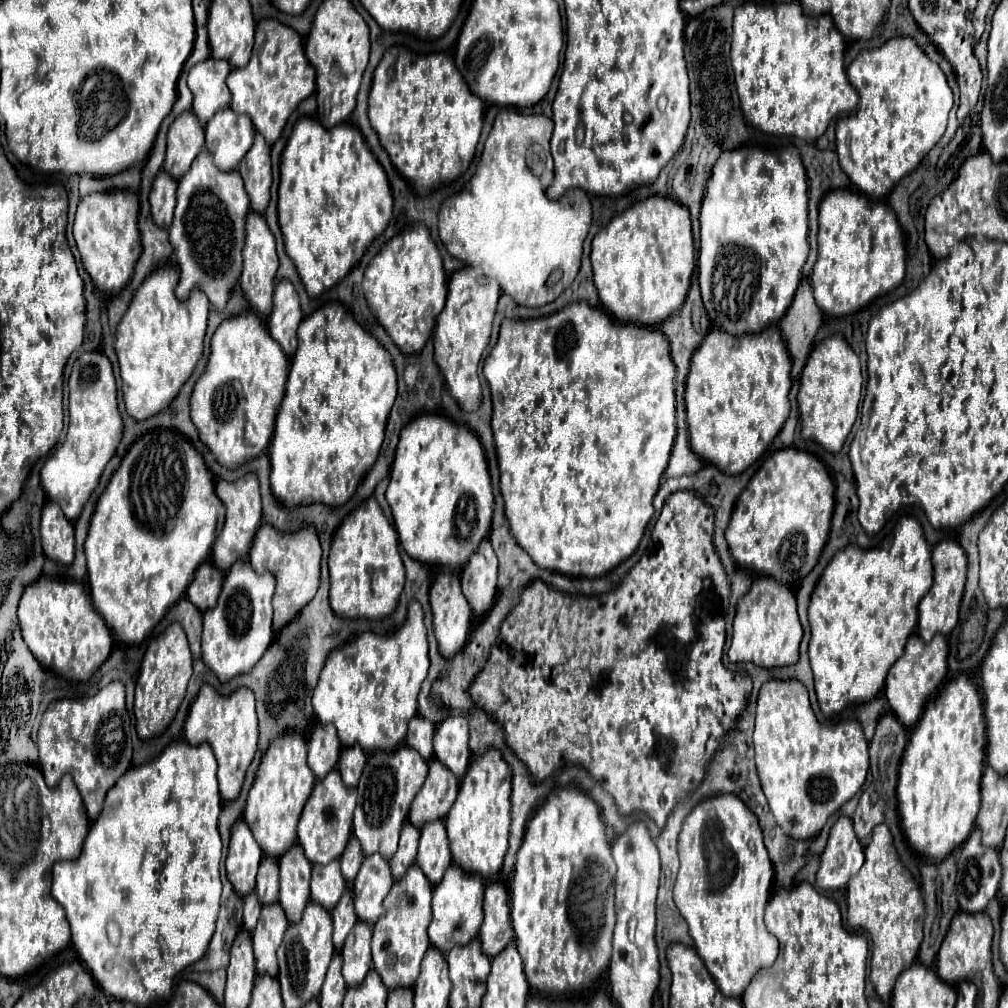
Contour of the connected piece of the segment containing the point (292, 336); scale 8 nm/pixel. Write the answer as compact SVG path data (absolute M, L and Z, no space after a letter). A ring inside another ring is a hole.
M278 281L274 293L274 309L268 317L268 331L282 351L292 357L296 349L296 329L302 321L298 293L290 281Z

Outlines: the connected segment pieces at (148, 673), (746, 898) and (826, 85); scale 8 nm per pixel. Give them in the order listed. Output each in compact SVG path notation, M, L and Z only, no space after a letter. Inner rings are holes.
M172 623L162 635L150 641L136 679L134 715L136 715L136 731L142 741L160 735L172 723L178 705L184 699L190 675L192 675L192 655L190 655L186 633L182 625Z
M732 793L716 795L692 809L686 817L680 839L680 871L674 885L674 901L688 923L688 933L694 939L698 955L704 959L716 985L726 997L740 999L752 977L774 965L778 955L778 941L764 927L764 907L772 889L772 861L762 841L762 831L756 815Z
M748 3L734 11L732 31L732 67L736 75L736 89L742 105L742 115L748 123L764 133L794 135L810 141L828 129L834 117L850 115L858 105L858 93L848 81L844 69L844 37L838 33L832 17L808 17L802 13L800 3L756 5Z

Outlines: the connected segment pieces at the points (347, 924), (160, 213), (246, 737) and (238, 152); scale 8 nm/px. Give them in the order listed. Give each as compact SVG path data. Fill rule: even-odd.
M346 889L338 905L332 909L332 921L334 921L334 947L336 951L342 949L350 929L356 925L356 915L354 915L354 901L352 901L352 891Z
M160 171L158 177L154 179L150 205L152 205L154 223L158 227L170 227L174 217L174 205L176 205L176 181L170 179L170 175L164 171Z
M202 685L196 701L190 707L184 735L190 745L208 743L218 761L218 783L220 797L228 803L240 795L248 765L254 759L258 747L258 717L254 709L254 693L248 687L238 689L236 693L224 697L218 695L210 685Z
M230 107L214 115L206 125L206 149L214 155L214 165L222 171L238 169L242 157L254 143L254 125L248 115L236 115Z

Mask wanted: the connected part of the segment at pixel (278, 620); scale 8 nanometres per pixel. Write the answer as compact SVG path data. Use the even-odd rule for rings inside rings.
M262 525L254 537L250 549L250 563L256 573L270 571L276 577L276 591L274 591L274 633L282 629L282 625L290 623L290 617L298 615L298 609L306 605L316 589L320 577L320 541L312 527L304 527L292 535L284 535L272 525Z

